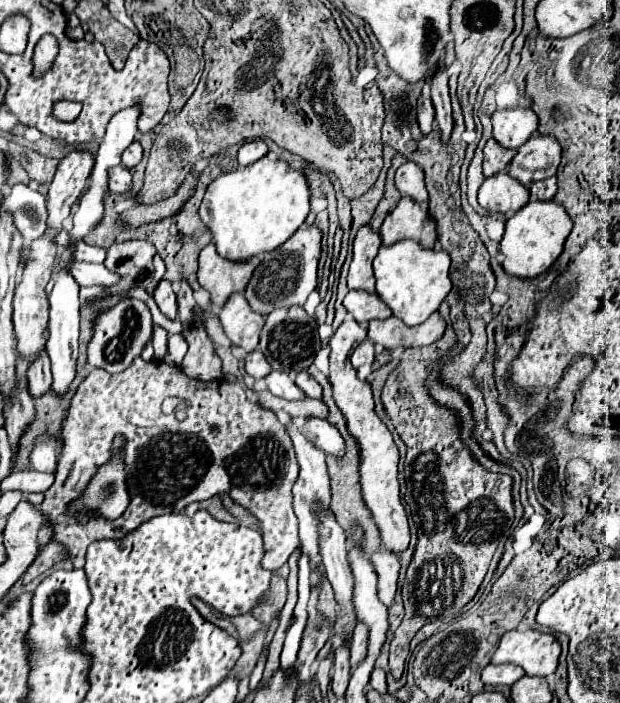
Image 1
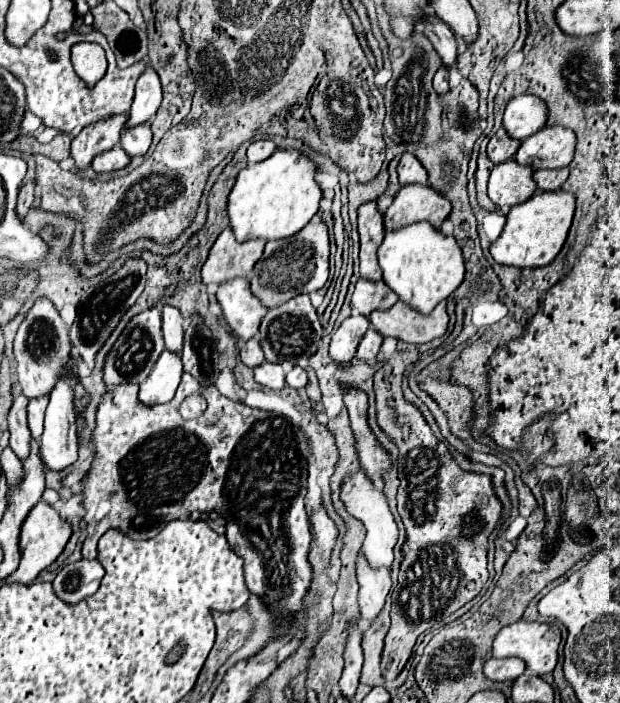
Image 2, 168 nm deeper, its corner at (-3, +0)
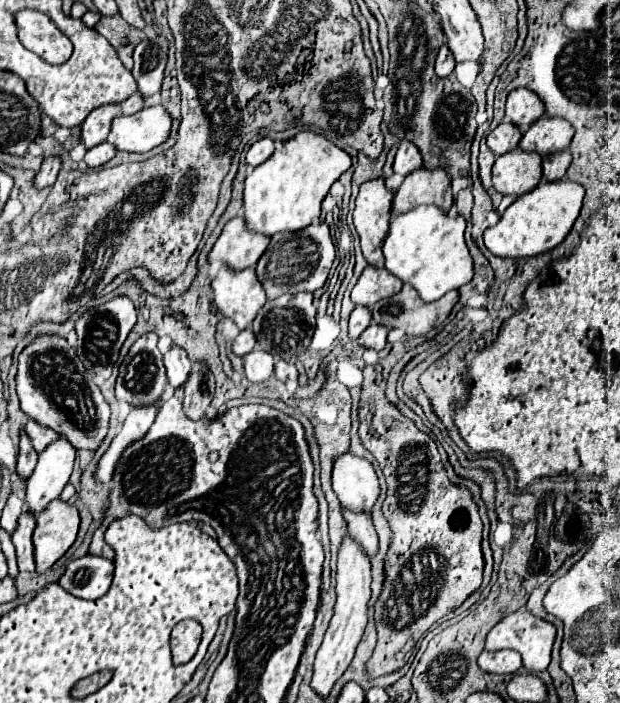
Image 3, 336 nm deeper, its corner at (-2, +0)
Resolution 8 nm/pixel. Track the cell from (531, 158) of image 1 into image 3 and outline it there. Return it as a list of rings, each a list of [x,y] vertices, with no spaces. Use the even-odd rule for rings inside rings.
[[[540,118],[522,136],[520,148],[526,152],[536,152],[540,156],[550,156],[568,150],[574,128],[564,118]]]

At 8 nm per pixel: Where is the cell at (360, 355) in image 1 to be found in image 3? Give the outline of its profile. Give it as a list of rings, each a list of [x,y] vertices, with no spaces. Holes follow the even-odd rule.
[[[370,324],[362,336],[358,338],[358,344],[364,346],[364,348],[372,348],[372,350],[382,350],[386,346],[386,334],[388,334],[388,328],[380,326],[380,324]]]

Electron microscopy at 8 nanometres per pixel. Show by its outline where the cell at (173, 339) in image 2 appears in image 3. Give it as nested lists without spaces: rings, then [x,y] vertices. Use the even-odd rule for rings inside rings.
[[[170,346],[170,350],[164,354],[164,366],[166,366],[166,374],[168,374],[168,384],[172,388],[182,386],[192,370],[192,362],[188,360],[186,350],[182,350],[178,346]]]

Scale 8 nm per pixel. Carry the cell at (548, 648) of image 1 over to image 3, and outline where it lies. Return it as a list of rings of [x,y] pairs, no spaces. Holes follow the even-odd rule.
[[[518,610],[514,614],[506,616],[504,620],[500,620],[490,630],[490,634],[486,638],[486,650],[490,650],[490,652],[502,650],[502,648],[516,650],[516,652],[520,652],[520,656],[524,660],[524,668],[526,670],[536,670],[534,674],[538,674],[538,672],[546,670],[548,664],[550,664],[550,652],[552,652],[554,638],[556,638],[556,628],[554,628],[552,622],[536,618],[530,612],[526,612],[526,610]]]

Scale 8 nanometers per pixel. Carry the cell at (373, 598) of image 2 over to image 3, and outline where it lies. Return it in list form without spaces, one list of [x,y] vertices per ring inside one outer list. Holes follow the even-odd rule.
[[[342,510],[346,522],[348,522],[348,534],[354,536],[354,540],[366,550],[366,556],[372,560],[378,552],[378,536],[372,526],[372,520],[368,514],[352,514],[348,510]]]

